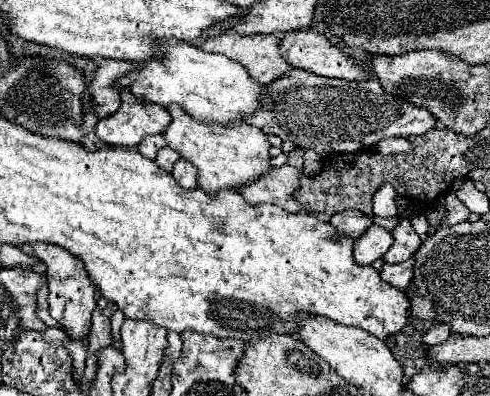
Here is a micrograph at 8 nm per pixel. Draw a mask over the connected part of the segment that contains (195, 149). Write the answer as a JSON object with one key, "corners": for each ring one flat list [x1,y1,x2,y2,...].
{"corners":[[172,104,168,112,172,116,172,124,164,132,168,146,198,168,198,186,210,196,216,196,220,190,236,190,244,184,252,184,252,180,272,172,270,142,260,128,246,122,236,122,230,126,204,124,188,116,176,104]]}

